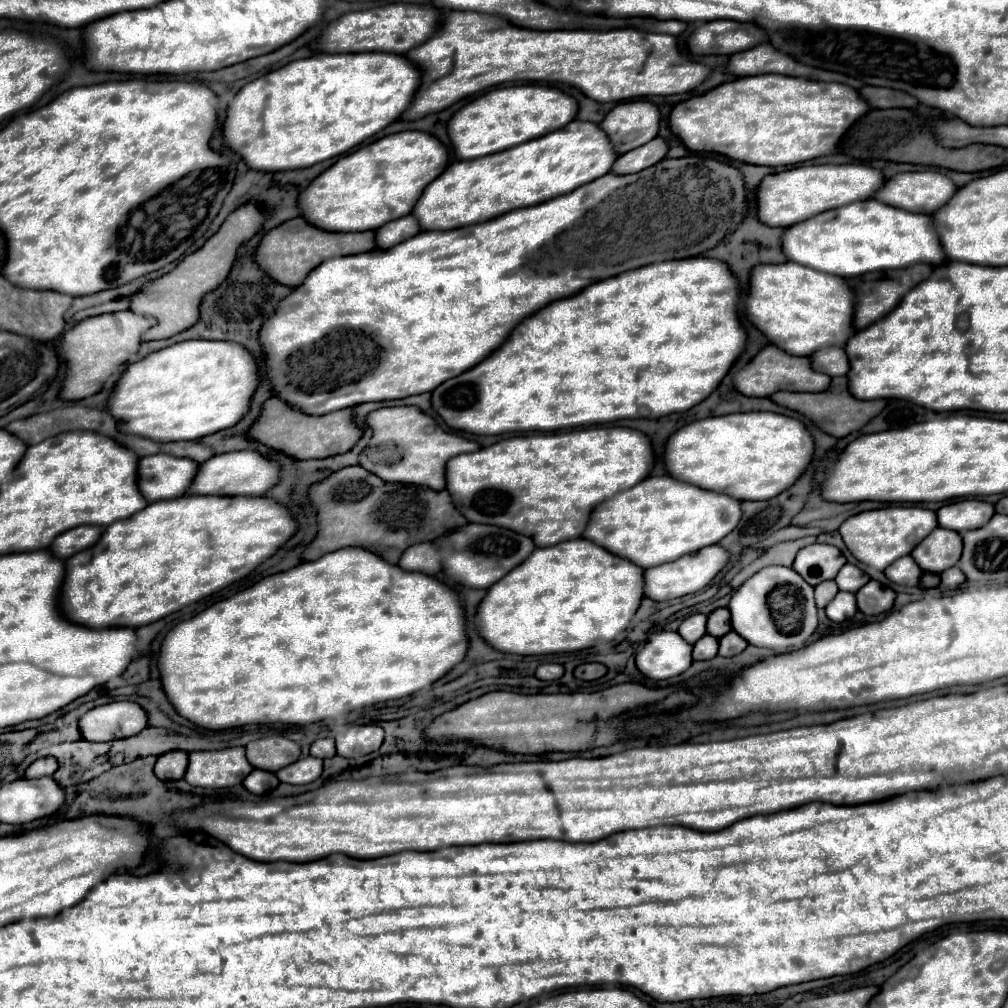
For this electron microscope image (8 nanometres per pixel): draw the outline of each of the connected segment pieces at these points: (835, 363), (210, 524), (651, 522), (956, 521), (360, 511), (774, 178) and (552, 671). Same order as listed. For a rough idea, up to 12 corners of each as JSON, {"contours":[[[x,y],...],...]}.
{"contours":[[[828,348],[810,358],[828,376],[846,376],[850,360],[844,348]],[[180,496],[70,556],[64,614],[146,626],[298,530],[268,496]],[[650,476],[588,538],[642,568],[718,544],[740,500]],[[960,500],[942,506],[938,524],[974,530],[988,524],[994,504]],[[348,466],[310,488],[304,560],[360,546],[396,564],[468,520],[448,490]],[[866,164],[798,166],[758,188],[758,216],[792,226],[870,200]],[[540,664],[538,680],[558,680],[564,676],[562,664]]]}

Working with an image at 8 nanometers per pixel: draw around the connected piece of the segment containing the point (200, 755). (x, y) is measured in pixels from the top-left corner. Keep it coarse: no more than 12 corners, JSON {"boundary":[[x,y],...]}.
{"boundary":[[242,746],[190,752],[186,782],[230,788],[252,772]]}

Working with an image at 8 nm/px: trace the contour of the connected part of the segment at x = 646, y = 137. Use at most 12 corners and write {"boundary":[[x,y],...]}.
{"boundary":[[622,102],[600,126],[626,154],[658,136],[660,108]]}

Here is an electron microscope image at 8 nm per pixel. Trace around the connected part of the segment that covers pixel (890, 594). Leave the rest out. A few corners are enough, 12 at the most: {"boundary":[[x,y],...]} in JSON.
{"boundary":[[870,580],[856,592],[864,614],[892,610],[896,592]]}

